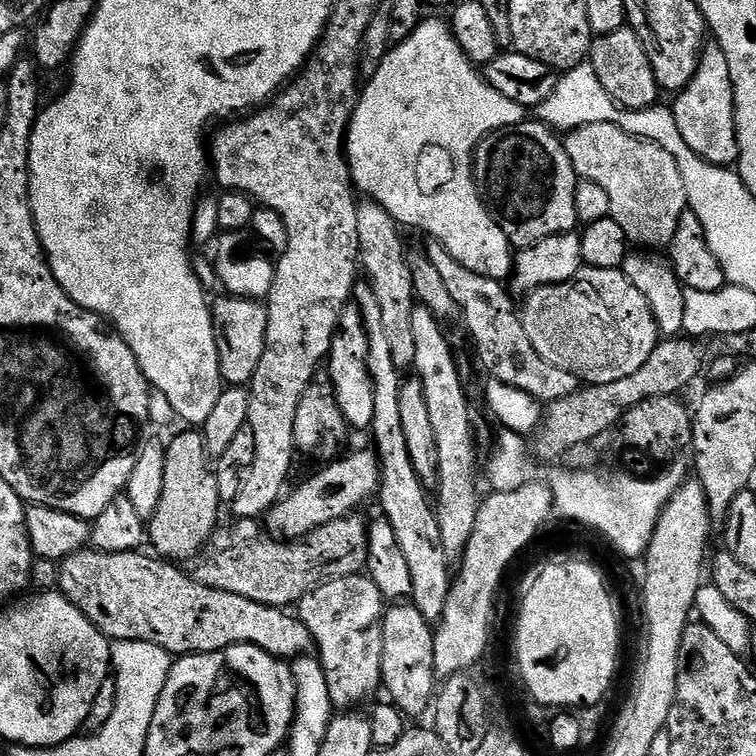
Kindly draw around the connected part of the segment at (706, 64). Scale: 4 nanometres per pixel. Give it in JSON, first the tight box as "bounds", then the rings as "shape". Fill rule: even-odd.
{"bounds":[670,42,740,168],"shape":[[[712,42],[705,47],[698,62],[698,70],[694,70],[694,78],[690,78],[690,82],[681,92],[675,93],[673,100],[676,101],[671,101],[670,107],[674,114],[674,122],[678,122],[678,131],[682,134],[682,139],[690,145],[690,150],[694,150],[694,154],[698,154],[698,158],[723,168],[735,165],[739,161],[740,147],[736,129],[734,82],[730,78],[730,66],[726,62],[726,54],[719,44]]]}

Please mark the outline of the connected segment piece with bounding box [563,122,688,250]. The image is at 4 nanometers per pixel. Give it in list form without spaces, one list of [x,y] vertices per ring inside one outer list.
[[[594,122],[575,128],[563,137],[566,154],[570,154],[570,162],[574,166],[580,180],[589,180],[602,186],[610,198],[610,219],[622,226],[622,234],[626,234],[629,245],[640,250],[664,250],[674,238],[674,230],[678,230],[678,218],[688,208],[686,186],[682,182],[682,174],[678,170],[678,162],[666,154],[662,146],[650,140],[641,140],[618,126],[606,122]]]

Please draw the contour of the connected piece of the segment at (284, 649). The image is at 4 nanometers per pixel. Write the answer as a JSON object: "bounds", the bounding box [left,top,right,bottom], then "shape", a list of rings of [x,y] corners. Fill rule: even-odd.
{"bounds":[58,546,313,662],"shape":[[[89,546],[80,552],[70,554],[59,561],[60,579],[58,590],[69,602],[93,624],[109,641],[137,640],[162,646],[173,657],[197,656],[226,650],[235,644],[253,644],[264,652],[284,662],[291,662],[313,651],[310,630],[301,622],[299,615],[283,608],[250,602],[240,594],[230,594],[226,590],[214,590],[202,586],[191,575],[182,572],[175,563],[165,562],[155,555],[143,556],[143,551],[135,552],[97,552]]]}

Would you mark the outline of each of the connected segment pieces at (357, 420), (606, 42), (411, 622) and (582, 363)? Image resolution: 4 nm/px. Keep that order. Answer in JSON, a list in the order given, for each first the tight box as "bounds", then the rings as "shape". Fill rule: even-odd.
[{"bounds":[326,303,374,429],"shape":[[[355,303],[347,304],[338,318],[332,348],[328,351],[326,371],[338,398],[338,410],[342,410],[349,429],[371,429],[374,422],[374,386],[368,369],[368,331],[364,328],[362,314]]]},{"bounds":[590,26,662,112],"shape":[[[627,26],[614,30],[614,34],[596,36],[592,41],[590,63],[602,90],[610,94],[610,98],[621,108],[632,112],[641,112],[647,108],[657,107],[662,90],[654,78],[654,66],[650,66],[650,58],[646,58],[646,50],[642,50],[642,42],[638,42],[638,34]]]},{"bounds":[382,602,438,717],"shape":[[[396,602],[384,613],[382,622],[382,674],[383,691],[388,691],[387,699],[395,704],[405,717],[429,715],[434,693],[438,688],[438,673],[434,662],[434,628],[411,602]]]},{"bounds":[520,267,658,384],"shape":[[[581,267],[573,280],[567,280],[564,284],[547,284],[544,288],[534,288],[527,293],[525,304],[522,304],[520,312],[520,321],[524,323],[526,330],[526,338],[530,338],[530,342],[534,346],[534,350],[538,350],[540,357],[546,362],[550,362],[550,366],[558,366],[558,370],[566,370],[570,374],[574,374],[577,381],[589,384],[605,384],[606,382],[618,382],[618,378],[630,378],[630,374],[634,374],[638,370],[642,370],[642,366],[646,362],[646,358],[650,358],[650,354],[655,350],[658,343],[658,331],[651,308],[646,302],[646,298],[642,296],[641,291],[637,287],[632,286],[627,277],[619,268],[589,268]]]}]

